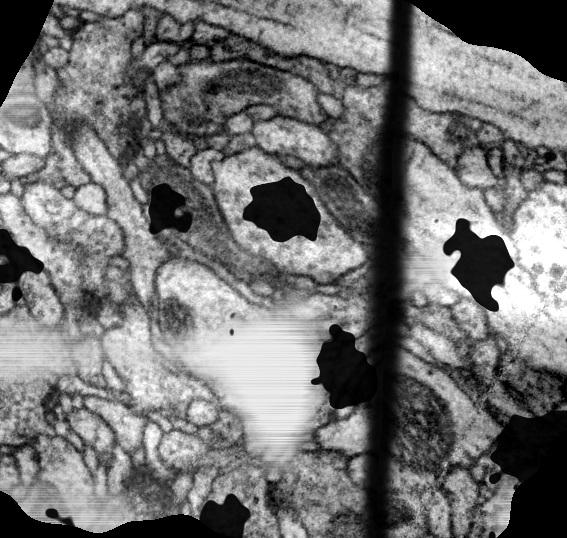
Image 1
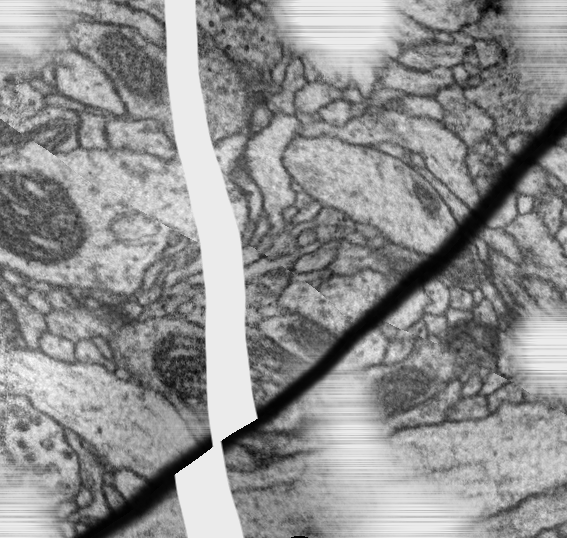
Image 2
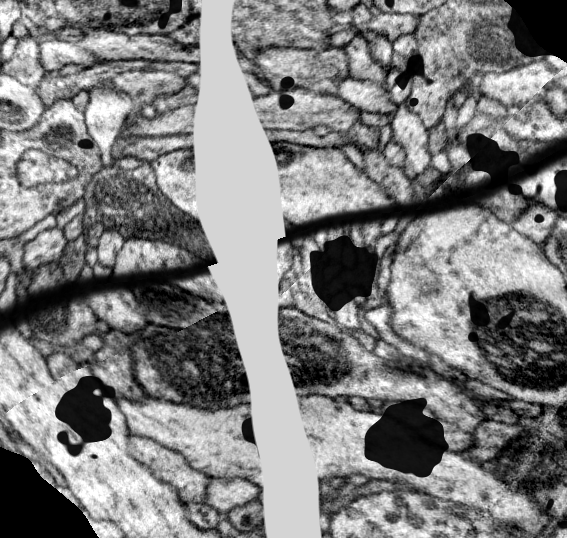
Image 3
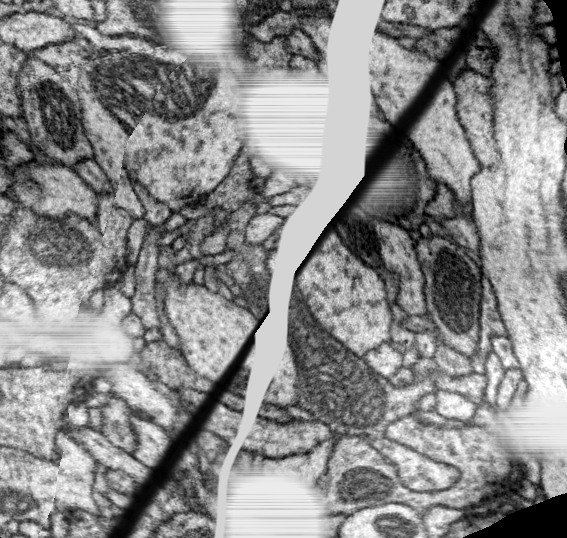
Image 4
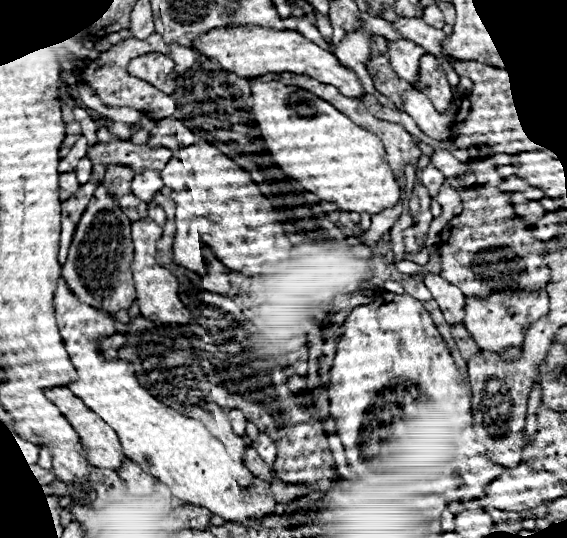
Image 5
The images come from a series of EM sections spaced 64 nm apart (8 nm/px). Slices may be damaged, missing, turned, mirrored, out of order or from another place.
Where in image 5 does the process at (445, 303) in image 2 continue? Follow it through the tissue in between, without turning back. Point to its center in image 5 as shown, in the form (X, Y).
(176, 176)

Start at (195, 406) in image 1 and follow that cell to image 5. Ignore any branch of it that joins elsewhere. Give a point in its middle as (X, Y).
(433, 180)

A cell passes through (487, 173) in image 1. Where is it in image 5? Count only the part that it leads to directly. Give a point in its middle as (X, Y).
(136, 482)

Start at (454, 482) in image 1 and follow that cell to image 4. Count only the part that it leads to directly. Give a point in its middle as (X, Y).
(29, 31)

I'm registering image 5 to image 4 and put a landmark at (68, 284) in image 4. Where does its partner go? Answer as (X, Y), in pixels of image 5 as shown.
(489, 237)

